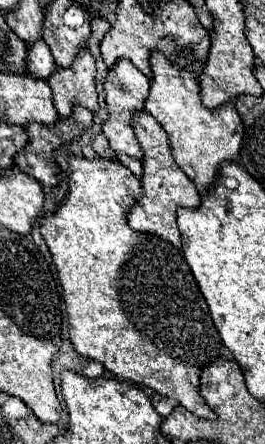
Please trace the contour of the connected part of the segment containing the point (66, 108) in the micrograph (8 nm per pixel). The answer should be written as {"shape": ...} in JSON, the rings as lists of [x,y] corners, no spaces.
{"shape":[[[83,48],[77,58],[67,68],[55,68],[49,76],[49,86],[53,90],[53,102],[61,118],[69,118],[75,104],[89,110],[97,110],[97,90],[95,90],[95,58]]]}

